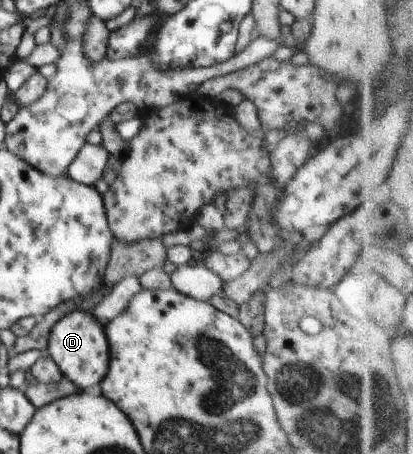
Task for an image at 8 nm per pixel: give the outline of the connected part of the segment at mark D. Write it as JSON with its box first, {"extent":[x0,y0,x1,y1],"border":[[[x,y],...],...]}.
{"extent":[46,309,110,391],"border":[[[73,309],[51,328],[46,352],[59,366],[63,377],[72,381],[81,391],[101,383],[106,376],[110,351],[104,327],[91,312]]]}

